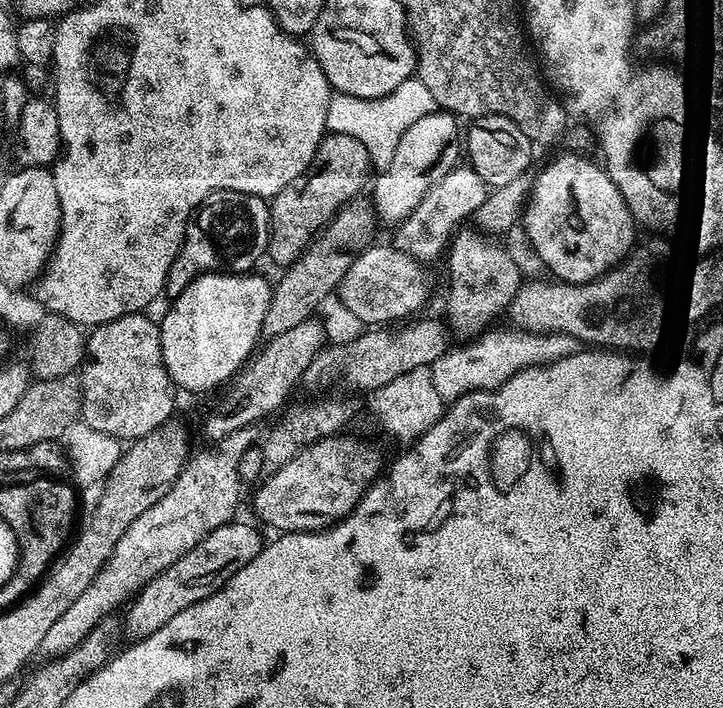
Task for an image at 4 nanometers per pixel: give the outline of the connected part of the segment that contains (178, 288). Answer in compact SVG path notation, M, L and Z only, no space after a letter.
M225 188L211 192L192 213L178 258L174 258L174 266L170 266L163 295L168 298L180 296L190 282L205 274L216 274L221 270L228 274L251 273L255 269L252 267L265 259L271 226L272 213L265 197Z

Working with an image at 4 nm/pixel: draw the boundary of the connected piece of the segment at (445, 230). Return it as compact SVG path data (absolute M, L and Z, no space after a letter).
M459 165L439 175L414 210L405 215L405 220L392 239L395 248L403 250L423 262L443 255L462 220L475 212L488 195L488 187L476 171L467 165Z

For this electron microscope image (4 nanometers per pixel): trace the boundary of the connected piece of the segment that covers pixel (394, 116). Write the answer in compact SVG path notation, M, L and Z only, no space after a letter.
M406 78L398 85L400 92L394 89L390 94L382 98L367 100L357 96L349 96L346 100L339 100L337 95L328 101L326 110L326 129L329 133L337 132L346 134L350 138L358 138L362 146L366 146L371 167L381 170L390 165L390 160L394 157L394 150L398 147L398 142L402 139L402 134L409 130L418 118L423 115L437 111L438 105L434 94L426 90L426 86L418 78Z

